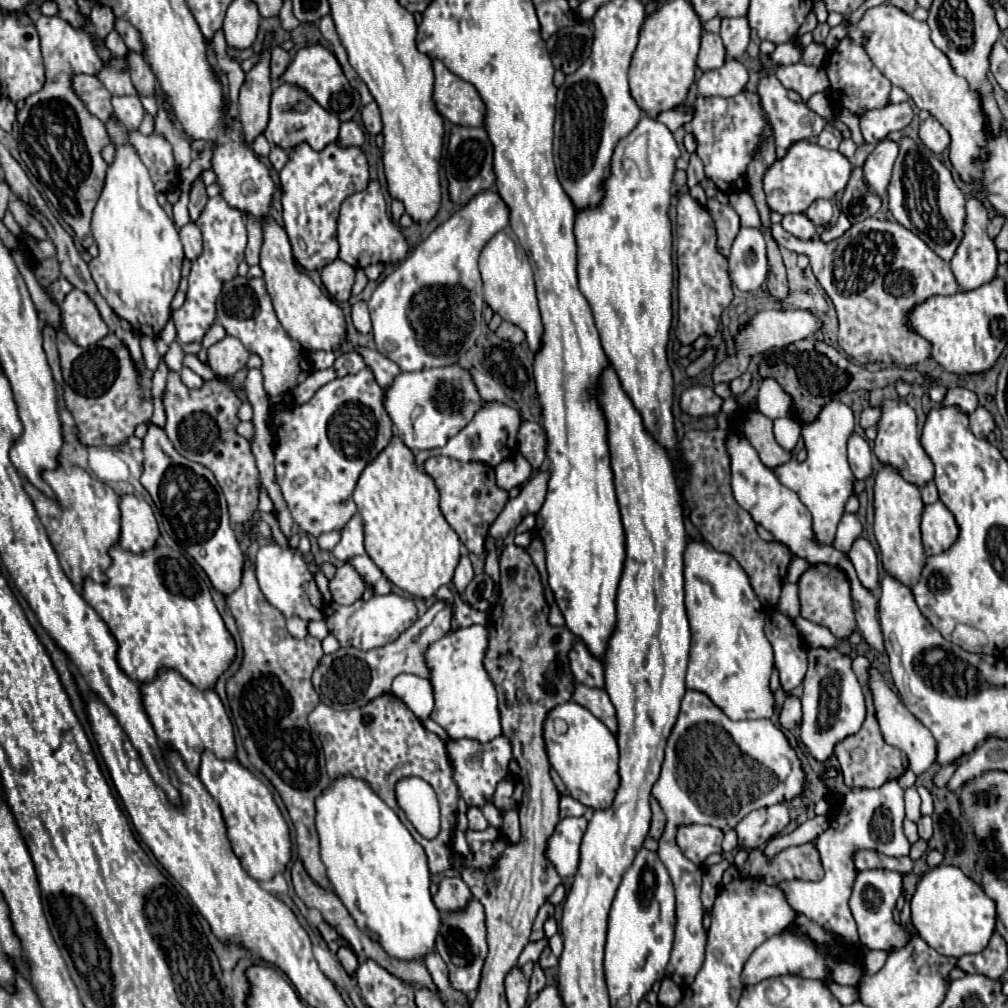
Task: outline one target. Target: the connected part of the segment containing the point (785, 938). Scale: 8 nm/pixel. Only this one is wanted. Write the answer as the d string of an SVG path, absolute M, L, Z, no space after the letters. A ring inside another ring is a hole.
M784 931L784 933L778 933L770 939L766 939L760 947L754 949L754 953L748 957L748 961L744 965L742 983L754 985L754 983L760 983L764 979L782 977L782 975L798 975L804 979L824 981L828 975L828 963L826 963L826 957L814 945L806 943L804 939L800 939L798 935L794 935L790 931Z

